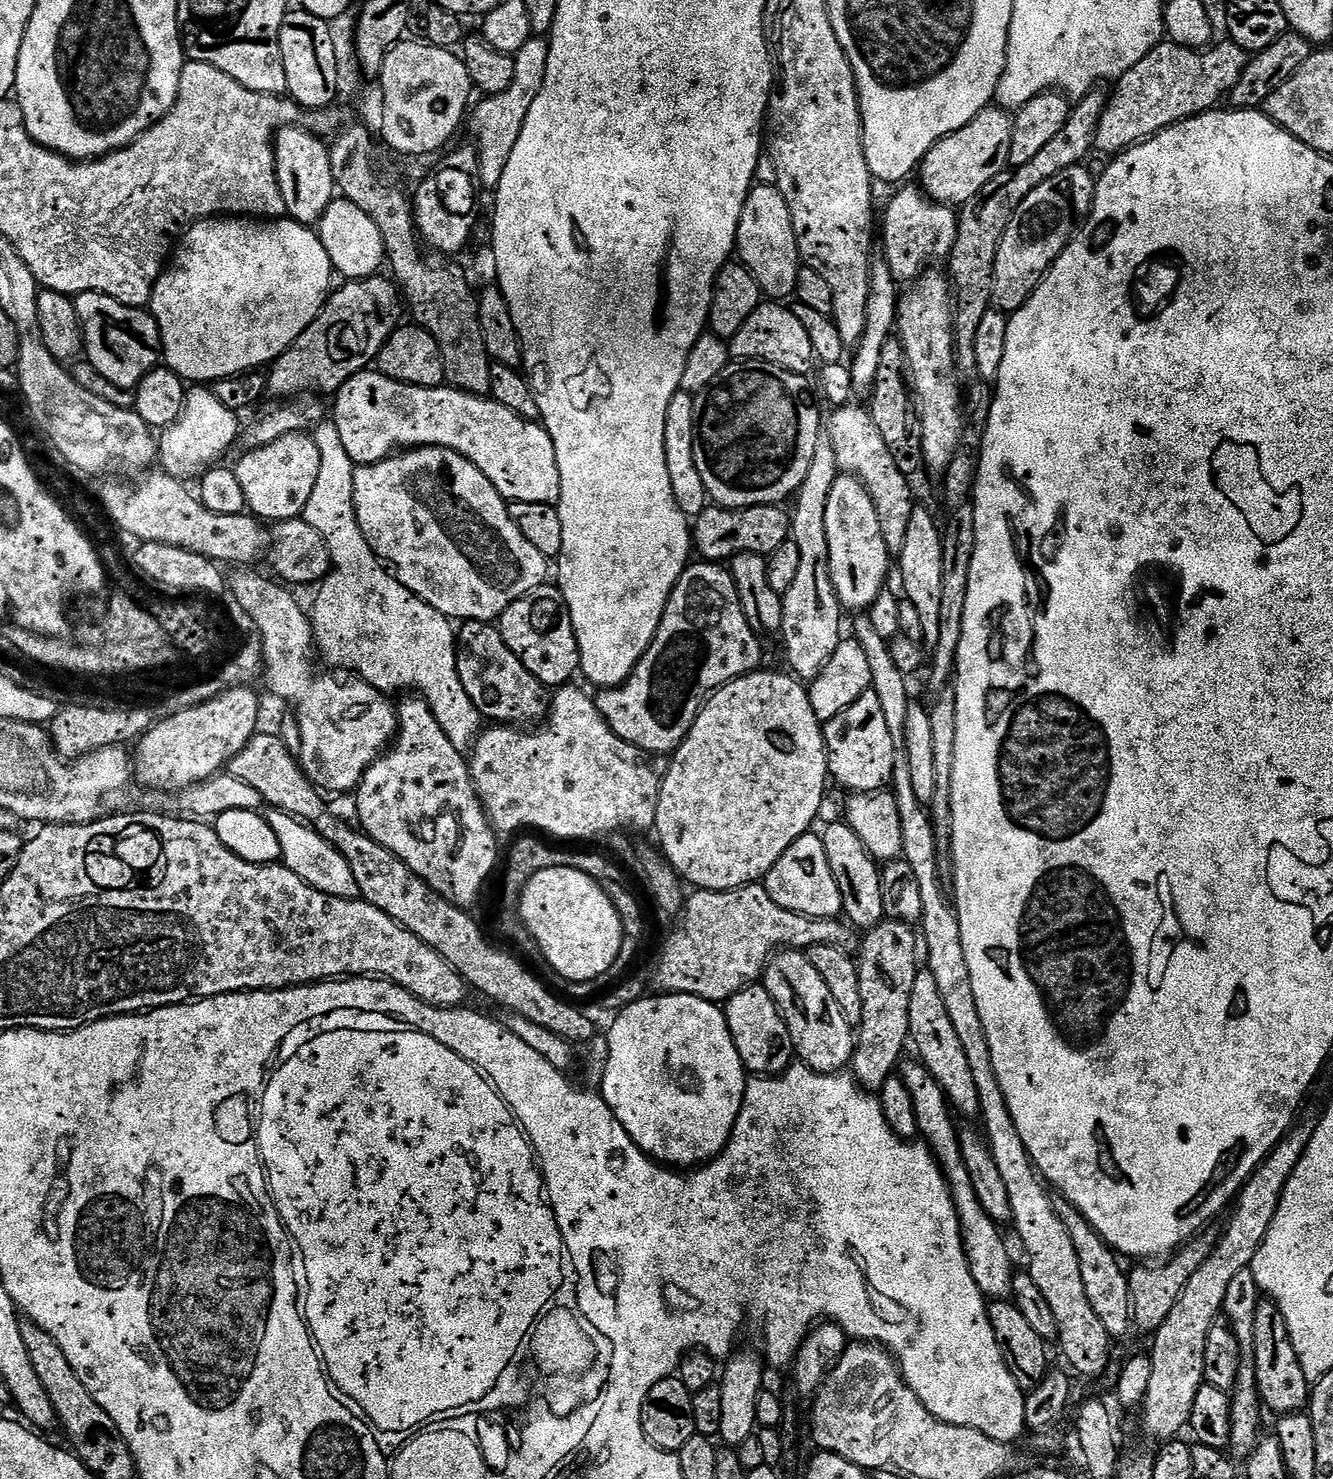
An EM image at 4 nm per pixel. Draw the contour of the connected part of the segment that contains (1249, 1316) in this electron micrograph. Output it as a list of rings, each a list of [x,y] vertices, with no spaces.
[[[1251,1268],[1242,1270],[1230,1282],[1226,1290],[1226,1302],[1224,1303],[1223,1319],[1238,1338],[1240,1343],[1240,1363],[1236,1369],[1236,1387],[1232,1389],[1232,1409],[1230,1410],[1230,1448],[1233,1453],[1244,1452],[1251,1454],[1256,1444],[1262,1439],[1260,1432],[1260,1412],[1262,1413],[1262,1401],[1260,1391],[1256,1388],[1256,1363],[1251,1350],[1254,1346],[1254,1314],[1258,1310],[1262,1299],[1262,1293]]]

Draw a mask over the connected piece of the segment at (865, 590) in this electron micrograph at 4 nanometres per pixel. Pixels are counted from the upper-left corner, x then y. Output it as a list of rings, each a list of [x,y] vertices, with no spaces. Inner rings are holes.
[[[841,474],[830,489],[830,498],[826,502],[826,539],[830,542],[830,582],[834,586],[841,609],[860,614],[871,608],[874,598],[885,591],[888,580],[888,559],[890,553],[886,538],[882,538],[882,522],[878,522],[878,510],[866,490],[866,486],[856,476]]]

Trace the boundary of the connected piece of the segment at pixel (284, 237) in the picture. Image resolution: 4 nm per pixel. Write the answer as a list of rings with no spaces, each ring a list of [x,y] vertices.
[[[225,215],[196,221],[180,237],[171,253],[170,266],[165,267],[156,279],[156,285],[152,287],[150,311],[160,327],[163,363],[175,370],[185,382],[215,382],[227,376],[239,376],[241,372],[260,370],[271,365],[272,361],[277,360],[310,327],[314,318],[318,318],[333,291],[332,276],[334,277],[334,269],[326,254],[326,246],[322,246],[319,235],[307,224],[300,224],[291,218],[245,218]]]

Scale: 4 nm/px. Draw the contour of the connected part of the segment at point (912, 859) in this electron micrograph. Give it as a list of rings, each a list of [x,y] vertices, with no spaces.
[[[867,614],[857,615],[853,620],[856,620],[852,624],[853,630],[856,631],[853,632],[854,638],[862,646],[862,650],[866,650],[866,659],[870,662],[870,691],[878,694],[886,717],[886,726],[890,730],[890,738],[894,738],[896,757],[890,784],[898,802],[898,812],[902,814],[902,858],[910,862],[910,867],[914,869],[922,897],[922,918],[918,932],[922,937],[923,951],[924,948],[928,951],[926,971],[934,974],[934,982],[937,983],[938,991],[942,993],[942,1002],[946,1005],[946,1014],[950,1014],[950,1022],[954,1022],[954,1030],[962,1041],[962,1050],[966,1050],[966,1058],[970,1061],[970,1071],[974,1074],[974,1083],[978,1089],[979,1117],[984,1120],[982,1130],[988,1138],[994,1162],[998,1165],[1002,1179],[1006,1181],[1006,1190],[1010,1193],[1010,1222],[1012,1226],[1016,1226],[1020,1244],[1028,1255],[1026,1271],[1034,1278],[1035,1285],[1042,1290],[1042,1295],[1050,1301],[1050,1307],[1054,1309],[1054,1318],[1058,1321],[1058,1345],[1060,1344],[1065,1358],[1068,1359],[1067,1367],[1073,1373],[1100,1376],[1108,1368],[1108,1351],[1114,1347],[1114,1341],[1106,1334],[1106,1326],[1098,1322],[1098,1314],[1094,1314],[1093,1308],[1090,1307],[1086,1290],[1082,1287],[1082,1269],[1078,1267],[1078,1253],[1074,1251],[1074,1242],[1070,1240],[1070,1230],[1066,1230],[1062,1218],[1054,1210],[1053,1193],[1036,1171],[1036,1164],[1022,1142],[1022,1134],[1018,1134],[1018,1126],[1014,1126],[1006,1094],[1002,1094],[1002,1086],[994,1074],[994,1062],[990,1058],[986,1030],[982,1026],[982,1018],[978,1018],[974,986],[970,986],[970,966],[966,966],[966,954],[962,951],[962,930],[958,926],[956,906],[949,893],[947,896],[940,885],[942,846],[936,839],[936,828],[932,825],[931,815],[926,811],[925,805],[918,802],[914,785],[910,783],[910,761],[906,758],[906,714],[914,702],[913,697],[908,697],[910,680],[898,670],[891,657],[889,641],[883,640],[875,632]]]

